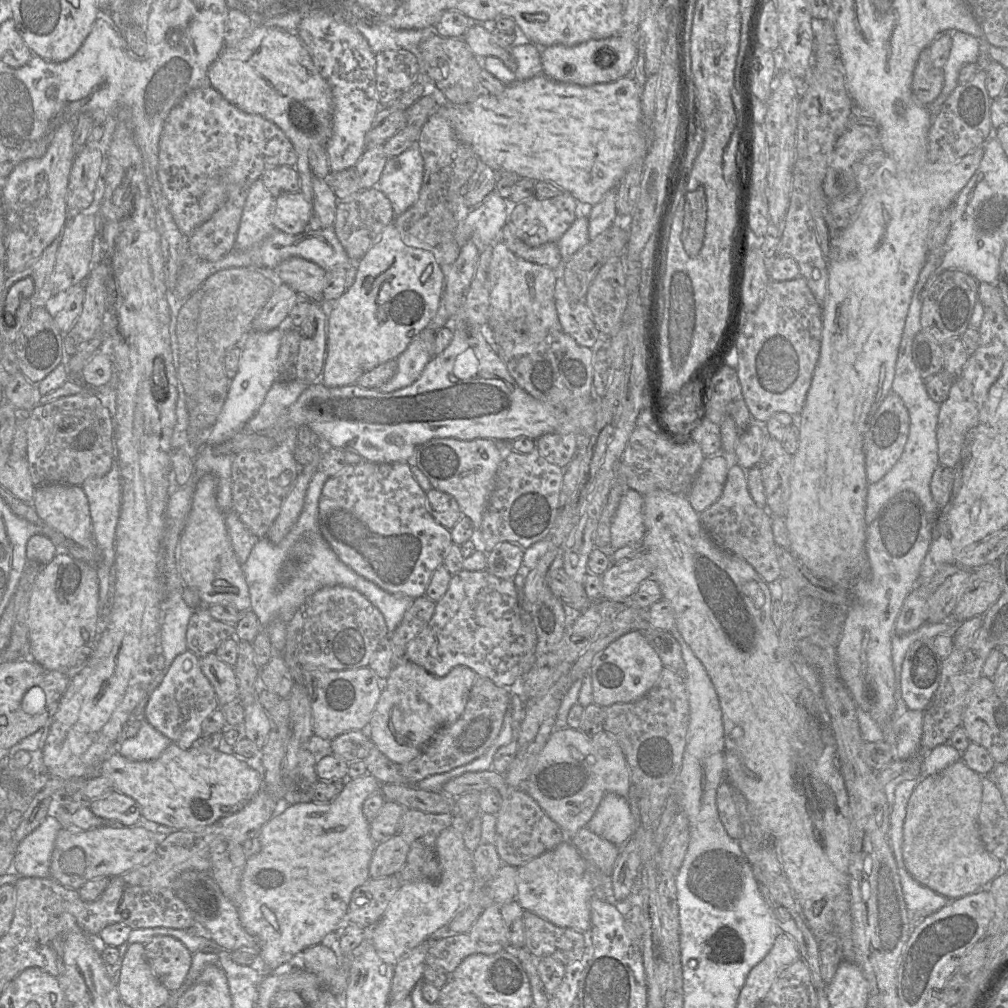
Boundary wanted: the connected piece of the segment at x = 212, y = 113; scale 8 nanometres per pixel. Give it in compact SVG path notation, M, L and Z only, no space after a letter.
M205 84L189 92L164 123L158 180L176 225L190 235L224 203L229 186L249 188L266 170L296 163L294 146L277 125L240 110Z

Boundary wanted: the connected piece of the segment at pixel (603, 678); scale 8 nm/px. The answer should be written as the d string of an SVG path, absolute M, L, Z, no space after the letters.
M630 631L597 653L590 668L594 703L607 708L615 703L630 703L645 696L659 680L663 665L641 631Z

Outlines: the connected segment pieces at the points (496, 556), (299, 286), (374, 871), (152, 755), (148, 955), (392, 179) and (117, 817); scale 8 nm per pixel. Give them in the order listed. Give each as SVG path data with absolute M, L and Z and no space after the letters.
M502 542L487 554L487 570L500 579L514 579L518 573L523 573L522 565L524 550L517 544Z
M291 257L279 263L274 271L282 283L286 283L297 293L304 294L312 302L323 302L326 271L318 264L301 257Z
M400 835L377 843L369 866L370 878L381 878L398 873L404 866L409 845Z
M144 719L137 735L124 740L117 753L129 760L149 761L158 758L171 743Z
M155 936L144 945L145 960L157 980L170 992L185 982L192 963L192 953L178 939Z
M417 145L388 159L377 188L390 200L395 216L417 201L423 175L424 161Z
M118 791L93 799L88 806L96 816L125 827L135 826L141 819L138 803Z

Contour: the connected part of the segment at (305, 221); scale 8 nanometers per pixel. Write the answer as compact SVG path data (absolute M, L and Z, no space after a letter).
M301 191L283 193L275 199L273 225L277 230L299 234L308 229L311 202Z

